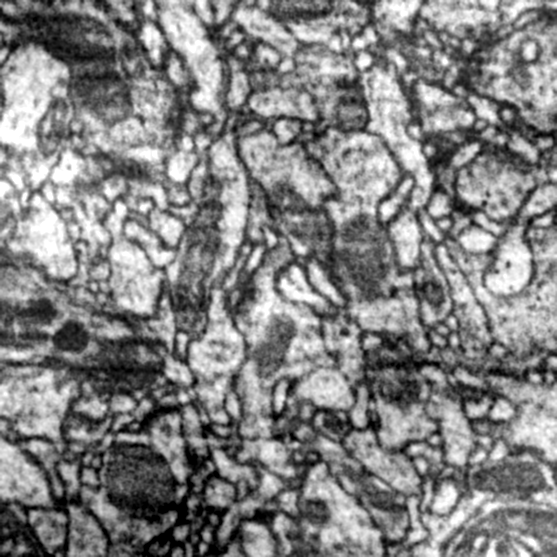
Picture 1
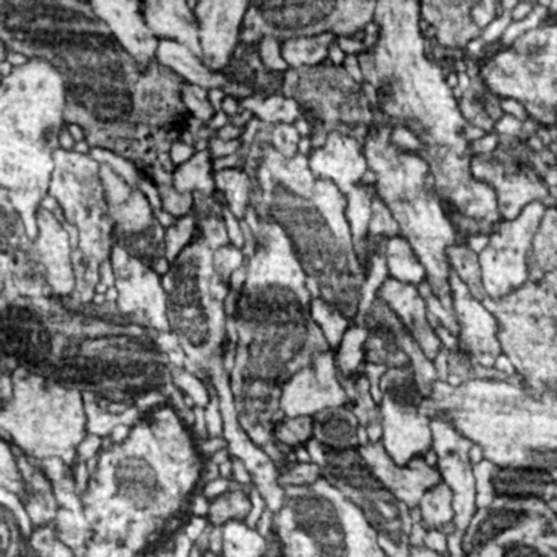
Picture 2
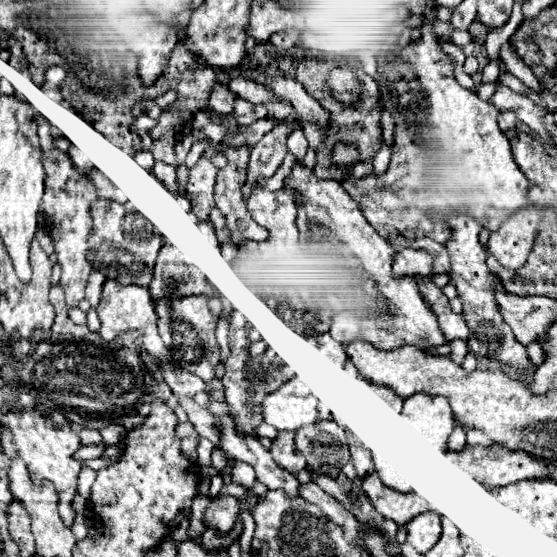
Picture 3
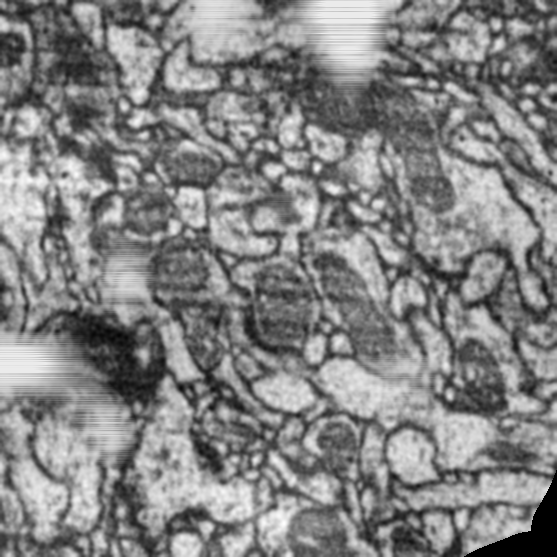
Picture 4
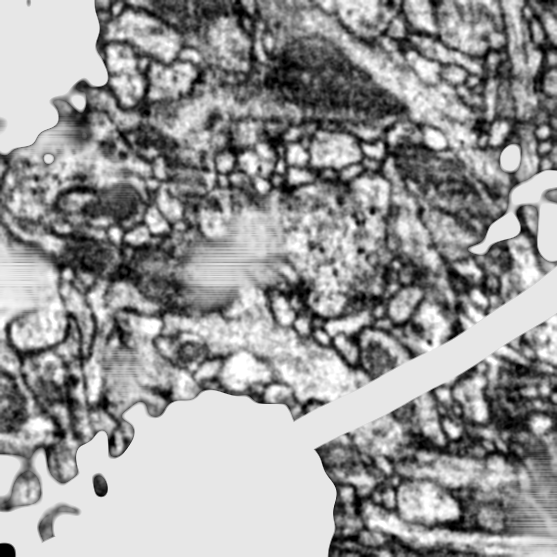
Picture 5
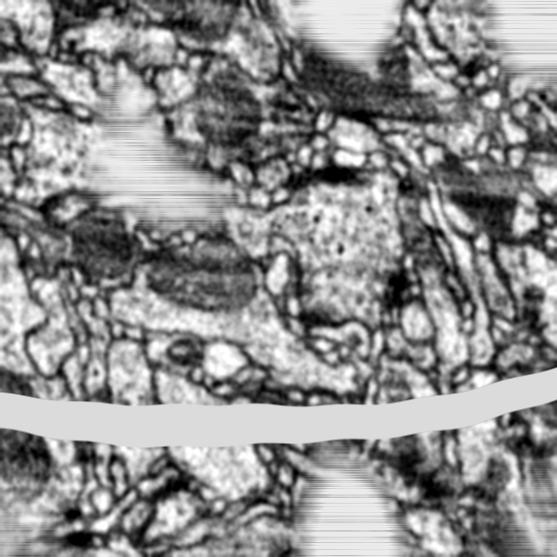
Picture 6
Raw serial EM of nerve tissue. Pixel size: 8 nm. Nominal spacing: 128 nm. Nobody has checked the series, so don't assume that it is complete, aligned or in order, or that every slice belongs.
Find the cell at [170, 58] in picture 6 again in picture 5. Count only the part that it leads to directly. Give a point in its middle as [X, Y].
[150, 36]

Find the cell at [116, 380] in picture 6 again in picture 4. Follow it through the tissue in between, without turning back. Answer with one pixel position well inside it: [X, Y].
[168, 474]

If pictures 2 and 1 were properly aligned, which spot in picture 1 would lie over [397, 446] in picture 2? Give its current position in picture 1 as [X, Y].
[397, 446]

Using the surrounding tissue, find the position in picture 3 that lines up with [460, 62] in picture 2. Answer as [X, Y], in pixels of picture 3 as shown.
[479, 39]

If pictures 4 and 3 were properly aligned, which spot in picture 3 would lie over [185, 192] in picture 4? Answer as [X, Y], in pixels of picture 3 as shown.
[194, 181]

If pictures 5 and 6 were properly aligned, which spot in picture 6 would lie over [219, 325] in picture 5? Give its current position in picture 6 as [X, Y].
[224, 313]

